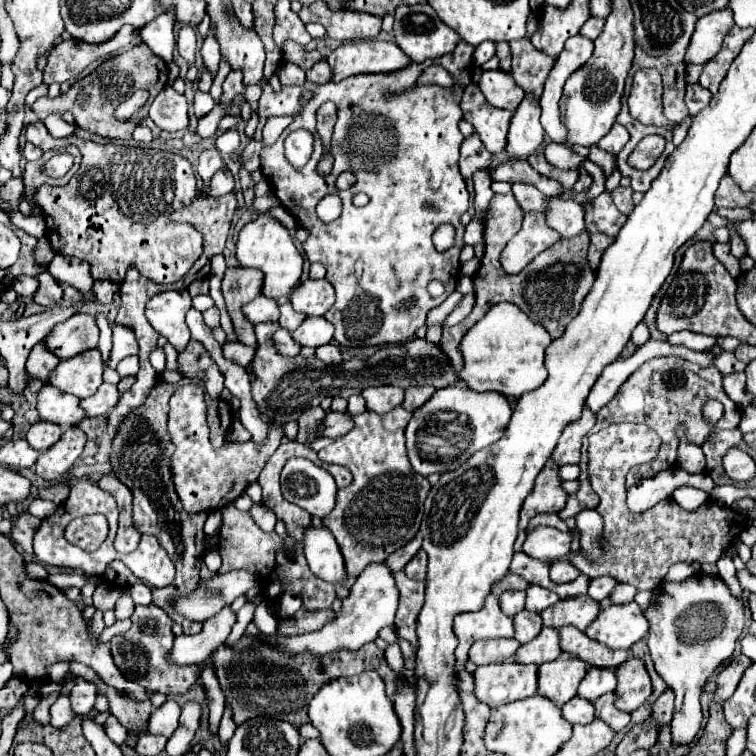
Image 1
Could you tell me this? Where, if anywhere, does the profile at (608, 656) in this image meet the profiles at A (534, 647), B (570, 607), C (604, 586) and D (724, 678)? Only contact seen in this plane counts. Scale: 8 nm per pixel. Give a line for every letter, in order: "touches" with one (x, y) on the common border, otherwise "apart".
A: touches (560, 640)
B: touches (574, 626)
C: apart
D: apart

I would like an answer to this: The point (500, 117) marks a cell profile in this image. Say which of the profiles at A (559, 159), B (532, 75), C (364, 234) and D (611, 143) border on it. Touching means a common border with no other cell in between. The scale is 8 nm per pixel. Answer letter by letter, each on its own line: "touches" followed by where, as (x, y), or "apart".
A: apart
B: apart
C: touches (461, 98)
D: apart

